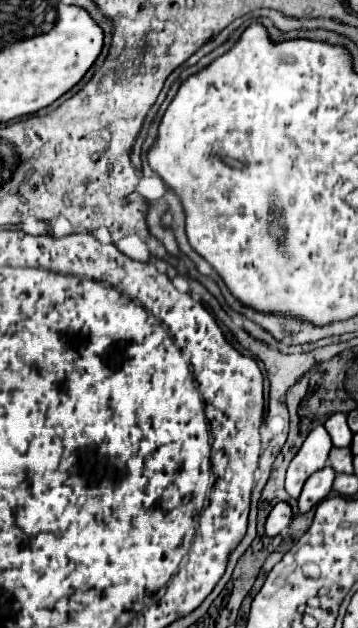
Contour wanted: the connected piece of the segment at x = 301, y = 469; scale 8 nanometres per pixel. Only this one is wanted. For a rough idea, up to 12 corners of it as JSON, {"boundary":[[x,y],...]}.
{"boundary":[[325,426],[309,432],[287,468],[285,490],[299,498],[307,478],[327,464]]}

